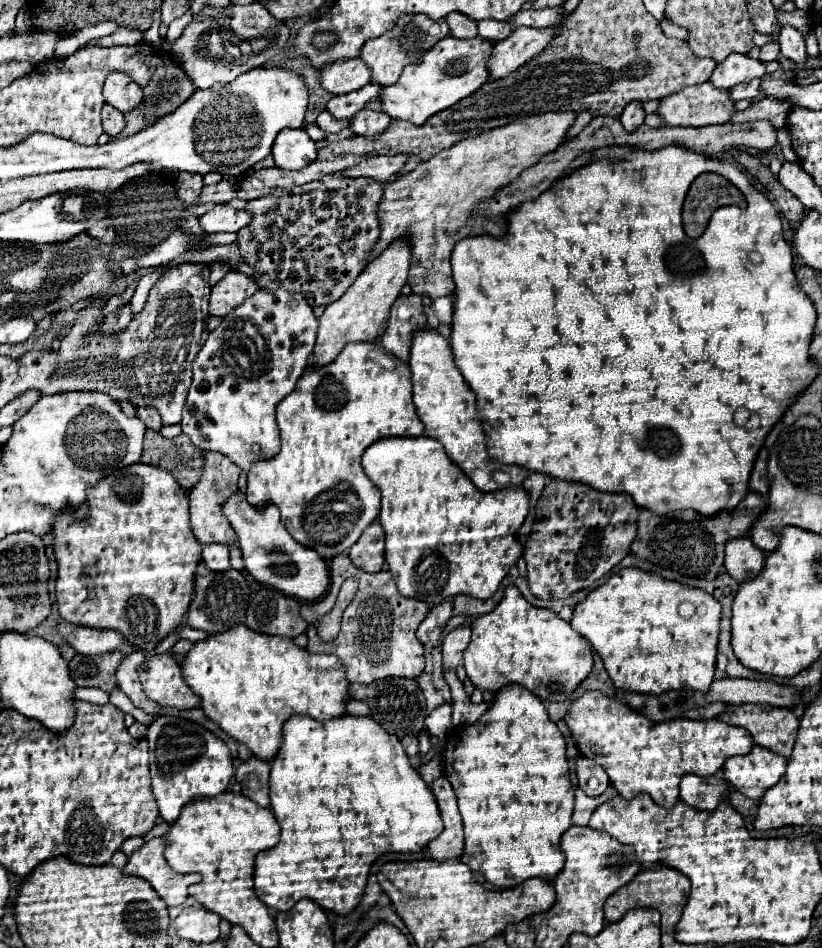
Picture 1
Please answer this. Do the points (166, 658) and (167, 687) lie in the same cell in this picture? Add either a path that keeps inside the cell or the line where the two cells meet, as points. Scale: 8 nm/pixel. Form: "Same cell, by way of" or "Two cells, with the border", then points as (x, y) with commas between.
Same cell, by way of (168, 672)

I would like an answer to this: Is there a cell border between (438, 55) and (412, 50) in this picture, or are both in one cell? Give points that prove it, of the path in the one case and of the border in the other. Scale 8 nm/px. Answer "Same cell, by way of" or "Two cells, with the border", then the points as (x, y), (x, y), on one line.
Two cells, with the border (382, 87), (389, 87), (396, 83), (404, 67), (420, 62), (424, 53), (432, 49), (440, 39), (449, 36)

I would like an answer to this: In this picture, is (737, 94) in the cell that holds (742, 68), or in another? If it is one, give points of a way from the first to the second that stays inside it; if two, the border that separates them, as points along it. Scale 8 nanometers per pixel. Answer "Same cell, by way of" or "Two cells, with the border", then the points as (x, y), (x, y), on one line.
Two cells, with the border (729, 90), (732, 89), (732, 87), (735, 87), (736, 85), (741, 85), (745, 82), (752, 81), (752, 79), (762, 78)

